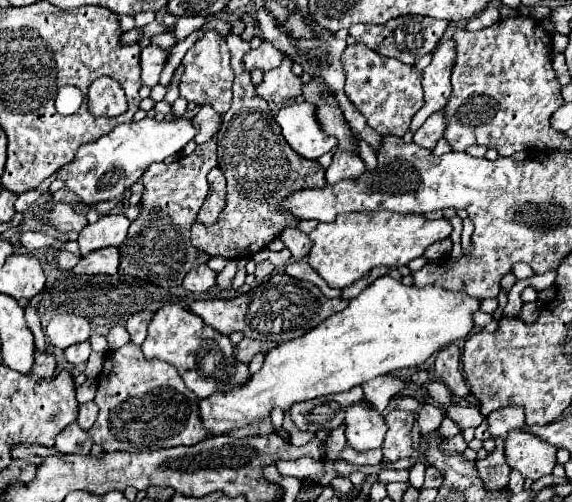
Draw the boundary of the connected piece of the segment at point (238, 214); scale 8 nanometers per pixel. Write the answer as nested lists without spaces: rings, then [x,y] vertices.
[[[238,34],[226,36],[228,48],[232,52],[234,68],[234,102],[230,110],[222,116],[222,128],[216,136],[218,144],[218,166],[226,176],[228,194],[226,208],[218,222],[204,226],[200,222],[192,224],[192,246],[204,250],[210,256],[222,256],[228,260],[238,260],[262,250],[268,242],[278,238],[284,228],[296,226],[298,220],[290,214],[280,214],[278,204],[302,188],[322,188],[326,186],[324,168],[316,160],[304,160],[286,144],[268,102],[254,94],[254,84],[250,72],[244,70],[244,54],[250,44]]]

